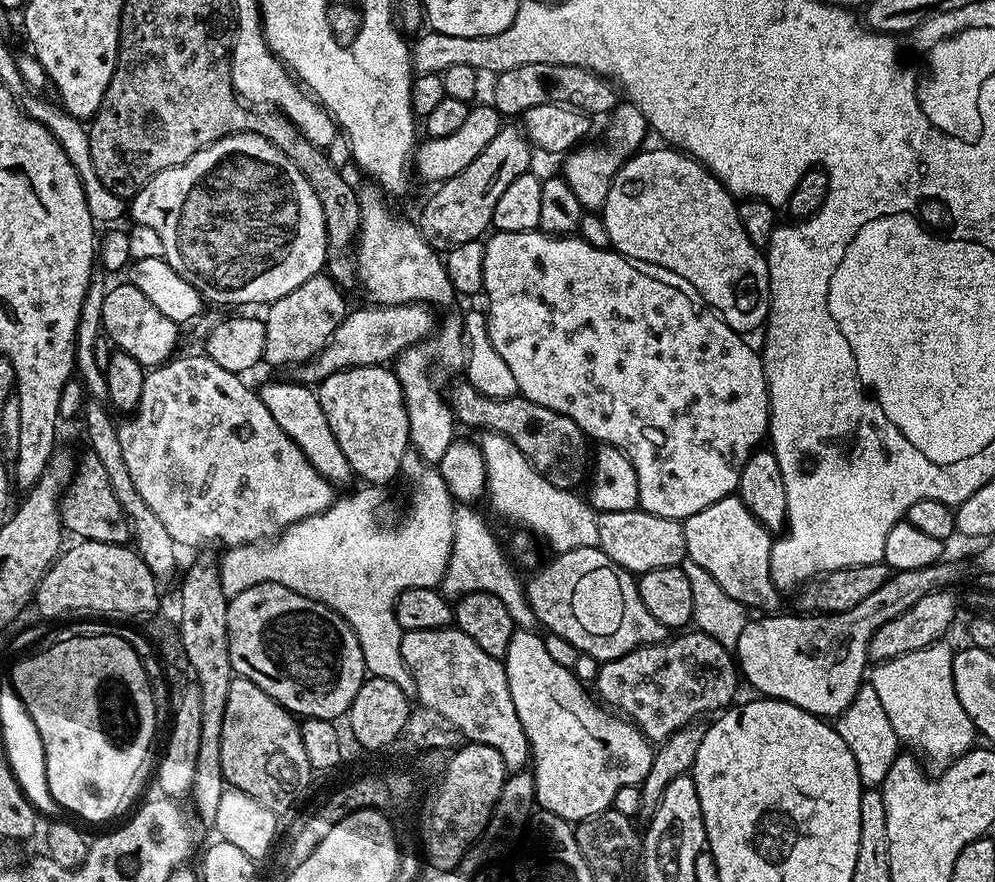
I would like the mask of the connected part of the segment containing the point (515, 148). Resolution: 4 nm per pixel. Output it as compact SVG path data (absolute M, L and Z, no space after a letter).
M502 126L494 139L454 178L443 181L440 188L424 204L420 212L418 227L424 235L424 240L437 252L449 252L454 246L462 246L462 242L479 240L492 228L492 215L498 197L522 174L526 174L532 167L534 149L524 135L523 127L508 128Z

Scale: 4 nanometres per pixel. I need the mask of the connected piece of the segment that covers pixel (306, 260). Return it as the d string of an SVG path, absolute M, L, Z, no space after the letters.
M235 132L229 136L224 136L221 140L215 140L210 146L198 150L186 162L174 166L170 170L162 170L146 182L136 192L136 195L130 200L130 216L132 220L142 226L151 226L153 230L158 230L162 238L162 250L165 262L186 282L190 282L196 288L199 288L205 301L216 304L261 304L267 306L278 298L290 294L290 290L298 290L302 282L310 278L321 275L325 271L328 263L328 243L326 242L326 218L322 214L322 202L318 202L318 194L314 194L314 186L294 166L294 162L282 150L278 150L276 145L271 144L264 136L259 136L253 132Z

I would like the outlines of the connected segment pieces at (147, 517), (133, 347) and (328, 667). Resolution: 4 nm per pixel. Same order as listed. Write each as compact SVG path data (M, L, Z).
M89 399L83 405L82 419L84 418L84 428L88 431L87 447L98 458L98 462L106 466L106 478L110 478L114 498L118 498L118 506L122 506L128 524L132 528L136 552L142 558L142 562L150 566L150 574L154 574L157 582L165 582L164 580L170 579L176 572L178 545L174 542L174 538L170 538L170 533L167 532L161 520L155 516L154 510L150 510L150 506L142 502L142 494L138 494L138 489L135 488L129 472L126 471L126 461L122 458L122 442L118 442L116 433L117 421L115 419L112 421L113 413L107 407L106 409L103 407L105 405L95 399Z
M124 282L117 288L109 287L105 291L102 302L102 332L119 351L130 354L134 362L151 370L173 359L182 328L170 318L166 318L162 310L153 306L150 298L146 298L146 294L138 290L138 286Z
M255 584L249 588L244 588L242 594L231 597L228 601L228 649L230 650L230 662L232 663L232 671L236 676L246 678L250 682L254 682L254 686L258 686L266 694L270 694L270 698L274 698L283 708L295 714L300 718L309 720L331 720L339 721L347 713L349 706L354 702L354 698L358 694L358 690L364 685L366 673L364 671L364 659L362 658L362 646L358 646L358 638L354 634L354 630L346 623L337 612L330 610L324 604L314 602L310 598L306 598L302 594L298 594L294 590L284 588L281 584Z

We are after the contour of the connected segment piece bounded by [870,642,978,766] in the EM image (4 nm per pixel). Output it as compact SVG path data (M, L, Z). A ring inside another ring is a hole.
M944 642L931 644L928 649L914 650L893 660L879 661L870 672L870 685L882 702L899 743L917 748L912 749L917 753L926 752L939 766L947 766L964 755L973 747L972 739L978 736L971 720L961 715L955 707L952 709L940 704L940 663L951 665L954 655L953 649L948 649L946 645Z

